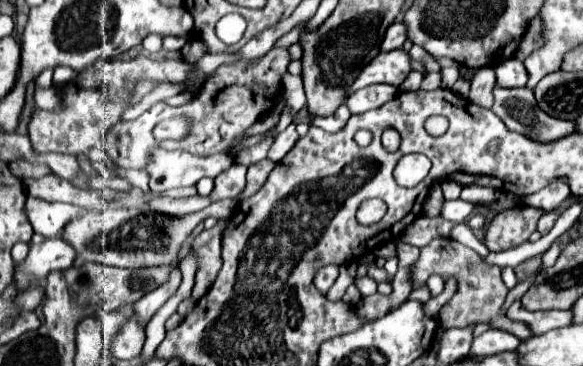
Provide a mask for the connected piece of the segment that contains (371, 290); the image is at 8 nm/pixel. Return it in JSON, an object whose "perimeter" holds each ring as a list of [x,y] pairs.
{"perimeter":[[[366,275],[366,277],[360,277],[360,279],[356,279],[356,281],[354,281],[354,285],[358,287],[358,291],[360,291],[364,297],[368,297],[368,295],[374,295],[374,293],[376,293],[376,287],[378,287],[378,283],[376,283],[374,279],[370,279],[368,275]]]}

